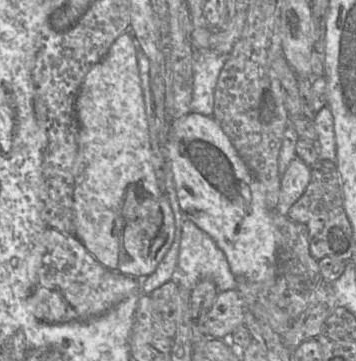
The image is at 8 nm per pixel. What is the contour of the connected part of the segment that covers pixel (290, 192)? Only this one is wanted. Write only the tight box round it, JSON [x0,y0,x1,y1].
[276,157,311,214]

